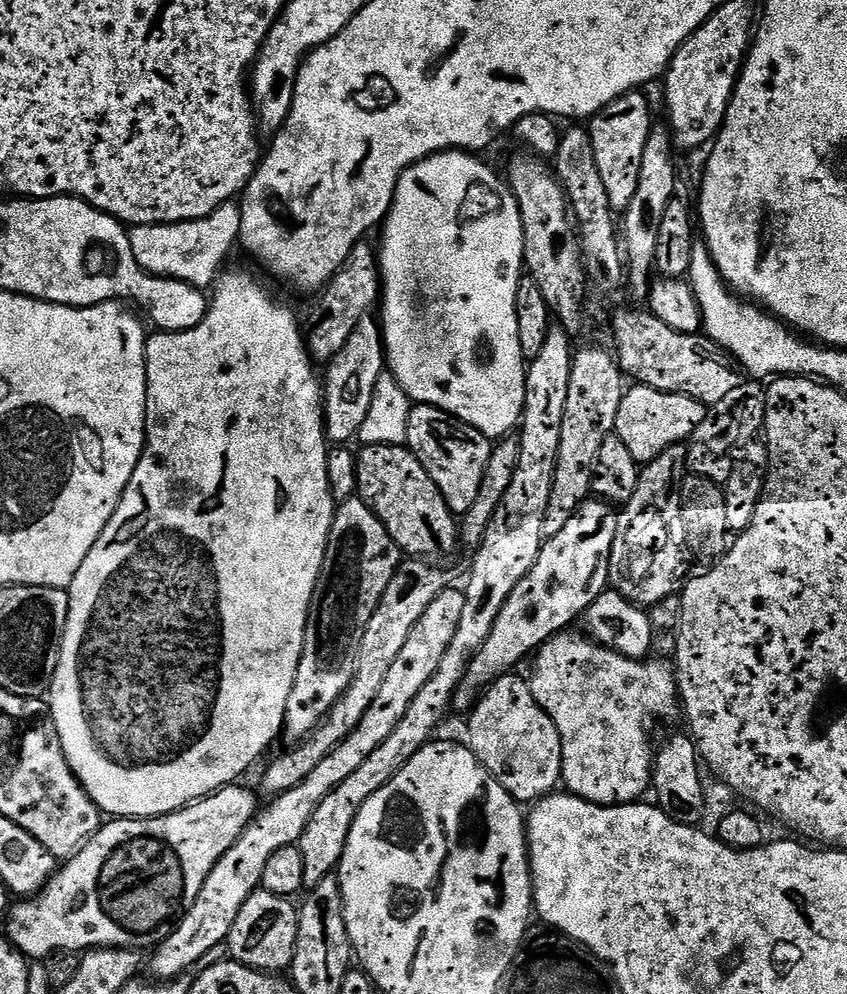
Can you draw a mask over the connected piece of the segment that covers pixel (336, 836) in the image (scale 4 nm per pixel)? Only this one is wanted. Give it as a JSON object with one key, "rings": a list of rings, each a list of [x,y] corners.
{"rings":[[[562,326],[551,327],[540,354],[532,358],[527,365],[524,378],[524,414],[518,425],[520,461],[514,472],[514,482],[510,482],[510,490],[506,490],[490,526],[484,531],[483,540],[475,549],[475,552],[477,551],[476,561],[473,562],[472,573],[468,576],[468,588],[463,589],[464,605],[462,606],[462,618],[458,622],[458,630],[454,632],[454,638],[450,640],[450,646],[446,648],[446,654],[438,662],[438,670],[434,670],[434,674],[428,679],[426,686],[422,686],[422,690],[414,696],[414,702],[410,704],[406,714],[390,734],[390,738],[383,740],[374,750],[374,754],[370,754],[370,758],[366,758],[366,762],[362,762],[362,766],[358,766],[358,770],[354,770],[354,774],[350,774],[350,778],[346,778],[346,782],[342,782],[337,788],[333,789],[314,810],[313,816],[298,843],[301,856],[304,859],[305,885],[322,884],[327,876],[333,875],[339,869],[340,859],[344,853],[352,823],[360,807],[366,802],[366,798],[370,798],[382,786],[389,784],[394,778],[394,774],[398,774],[400,767],[419,748],[424,747],[437,735],[437,733],[435,734],[436,727],[443,722],[444,715],[447,714],[448,707],[452,704],[452,695],[455,697],[459,693],[464,675],[468,672],[469,662],[478,654],[478,650],[482,648],[486,638],[490,636],[490,630],[494,626],[498,614],[502,614],[502,606],[506,606],[506,598],[510,598],[514,586],[518,586],[518,582],[522,582],[522,578],[526,578],[526,574],[530,574],[534,562],[540,556],[540,550],[544,547],[546,539],[544,519],[546,518],[547,502],[550,501],[551,483],[554,482],[562,420],[566,413],[567,394],[570,393],[574,345],[572,346],[569,336],[571,335],[566,328]]]}

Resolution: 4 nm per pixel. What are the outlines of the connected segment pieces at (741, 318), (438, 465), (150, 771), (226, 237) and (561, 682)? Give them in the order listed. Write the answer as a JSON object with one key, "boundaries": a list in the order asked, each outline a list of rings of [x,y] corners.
{"boundaries":[[[[707,247],[694,248],[693,262],[686,276],[701,308],[703,331],[745,373],[748,371],[752,376],[768,376],[767,378],[805,375],[804,367],[808,364],[807,358],[804,357],[803,342],[805,341],[795,331],[790,330],[787,324],[777,320],[763,307],[745,302],[733,292],[724,283],[719,270],[716,269],[716,263],[712,261],[712,253]]],[[[416,404],[409,410],[406,444],[412,449],[418,462],[422,462],[434,486],[438,486],[449,510],[462,518],[470,510],[470,506],[474,506],[474,498],[478,498],[478,490],[482,490],[482,478],[490,462],[493,441],[474,426],[448,415],[432,404]]],[[[232,272],[215,281],[216,293],[211,293],[208,313],[204,321],[198,326],[186,329],[185,332],[165,332],[163,334],[149,335],[146,340],[146,359],[148,362],[148,397],[146,398],[146,418],[144,419],[144,452],[140,455],[138,466],[98,542],[86,554],[86,562],[78,566],[78,574],[74,574],[71,584],[66,591],[70,610],[66,630],[60,647],[58,658],[58,670],[54,670],[52,689],[48,691],[46,703],[50,711],[50,718],[57,728],[60,746],[64,751],[66,762],[70,770],[80,780],[80,784],[86,790],[86,794],[100,809],[101,813],[108,818],[147,818],[150,816],[165,816],[167,812],[179,812],[180,809],[195,804],[206,796],[218,792],[222,788],[235,785],[236,780],[272,743],[276,736],[281,735],[284,726],[284,715],[286,714],[286,702],[290,702],[290,690],[294,690],[294,678],[298,674],[298,666],[304,649],[304,631],[308,621],[308,611],[312,605],[312,595],[316,589],[316,583],[320,577],[320,568],[324,565],[326,546],[330,538],[332,523],[336,517],[338,500],[332,497],[332,480],[328,477],[328,448],[330,441],[328,433],[324,430],[324,398],[322,395],[322,380],[316,376],[317,365],[312,356],[309,355],[309,345],[306,343],[305,333],[300,333],[296,325],[296,316],[288,308],[275,304],[268,297],[268,292],[252,276],[244,272]]],[[[225,206],[219,208],[214,213],[214,221],[216,224],[209,223],[208,229],[204,229],[196,222],[186,224],[165,224],[163,226],[140,226],[131,233],[132,249],[134,250],[134,258],[139,264],[143,264],[147,271],[153,276],[166,276],[169,280],[184,280],[187,284],[195,284],[197,286],[211,285],[214,280],[212,271],[220,264],[220,256],[224,256],[232,248],[232,243],[237,243],[240,234],[240,218],[235,207]]],[[[558,634],[548,640],[535,653],[536,665],[532,668],[532,693],[550,714],[562,738],[562,784],[571,795],[580,796],[592,804],[615,806],[630,804],[641,799],[653,783],[654,746],[648,741],[647,720],[657,712],[672,716],[678,712],[678,685],[675,671],[653,658],[632,659],[584,636]]]]}

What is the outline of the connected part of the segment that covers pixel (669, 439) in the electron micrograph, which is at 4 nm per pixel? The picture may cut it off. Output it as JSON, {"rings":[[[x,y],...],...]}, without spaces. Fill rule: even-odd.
{"rings":[[[637,383],[629,387],[621,398],[614,435],[622,438],[634,454],[637,464],[645,466],[658,458],[668,447],[683,444],[696,431],[701,431],[700,408],[704,405],[680,393],[668,393]]]}

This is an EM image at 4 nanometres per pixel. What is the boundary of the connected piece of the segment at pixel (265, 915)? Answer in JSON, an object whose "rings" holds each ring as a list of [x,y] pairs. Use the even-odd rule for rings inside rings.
{"rings":[[[259,889],[248,897],[231,927],[226,941],[227,955],[237,964],[256,971],[280,974],[287,971],[295,956],[299,932],[299,911],[287,897]]]}

